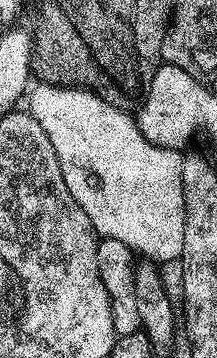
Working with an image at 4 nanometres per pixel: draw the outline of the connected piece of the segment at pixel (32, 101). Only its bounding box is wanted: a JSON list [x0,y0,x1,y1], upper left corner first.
[27,82,185,266]

